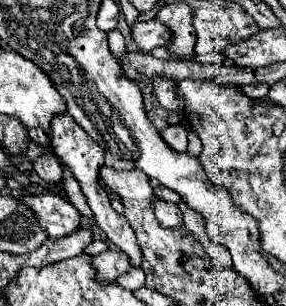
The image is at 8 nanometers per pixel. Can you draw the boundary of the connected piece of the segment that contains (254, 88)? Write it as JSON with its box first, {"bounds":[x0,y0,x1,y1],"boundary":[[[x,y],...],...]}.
{"bounds":[241,84,269,98],"boundary":[[[247,84],[247,86],[241,86],[241,90],[251,98],[263,98],[269,92],[269,84]]]}

